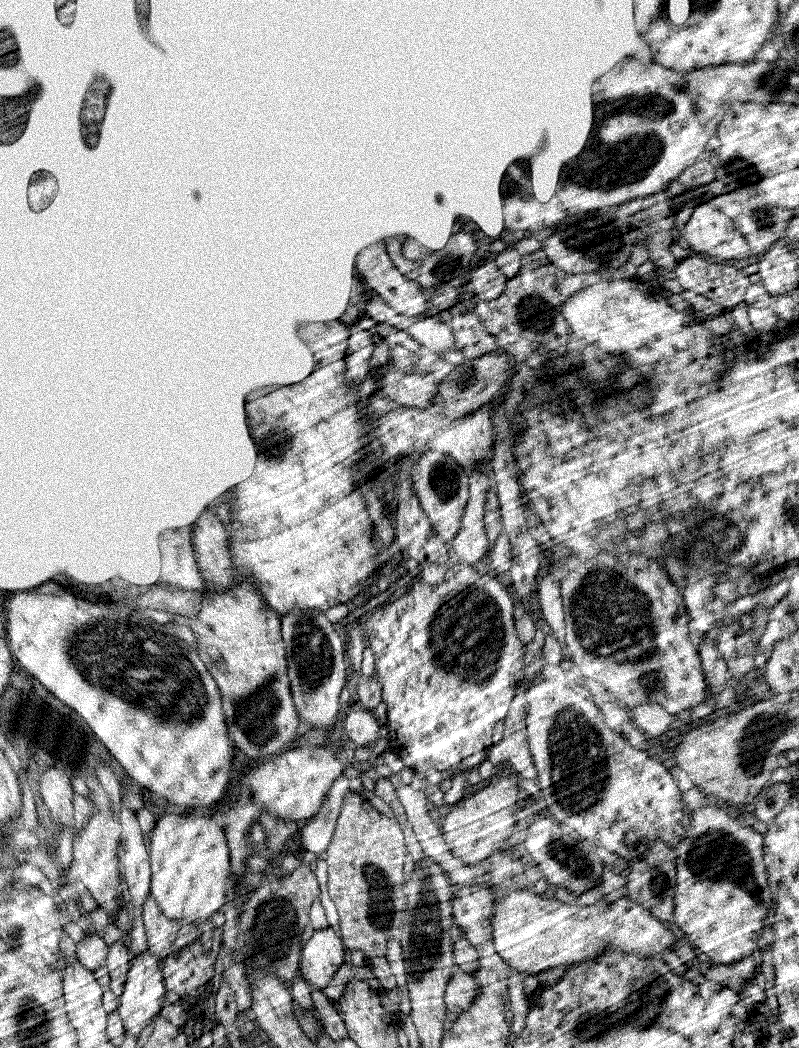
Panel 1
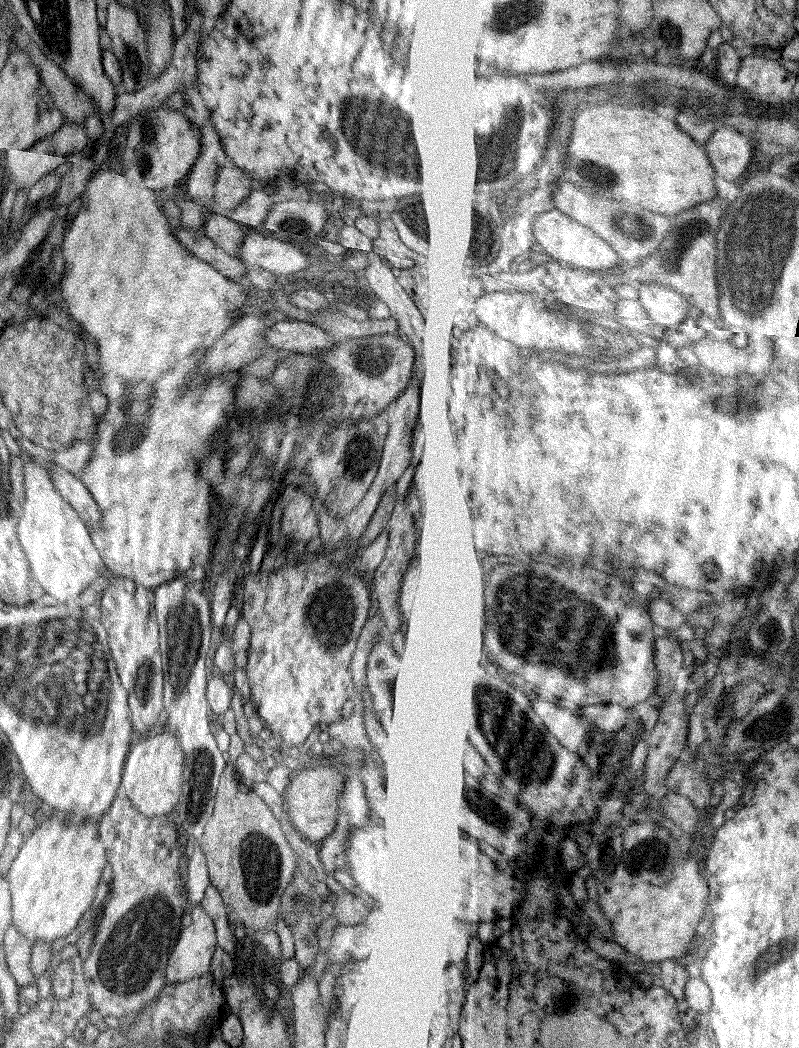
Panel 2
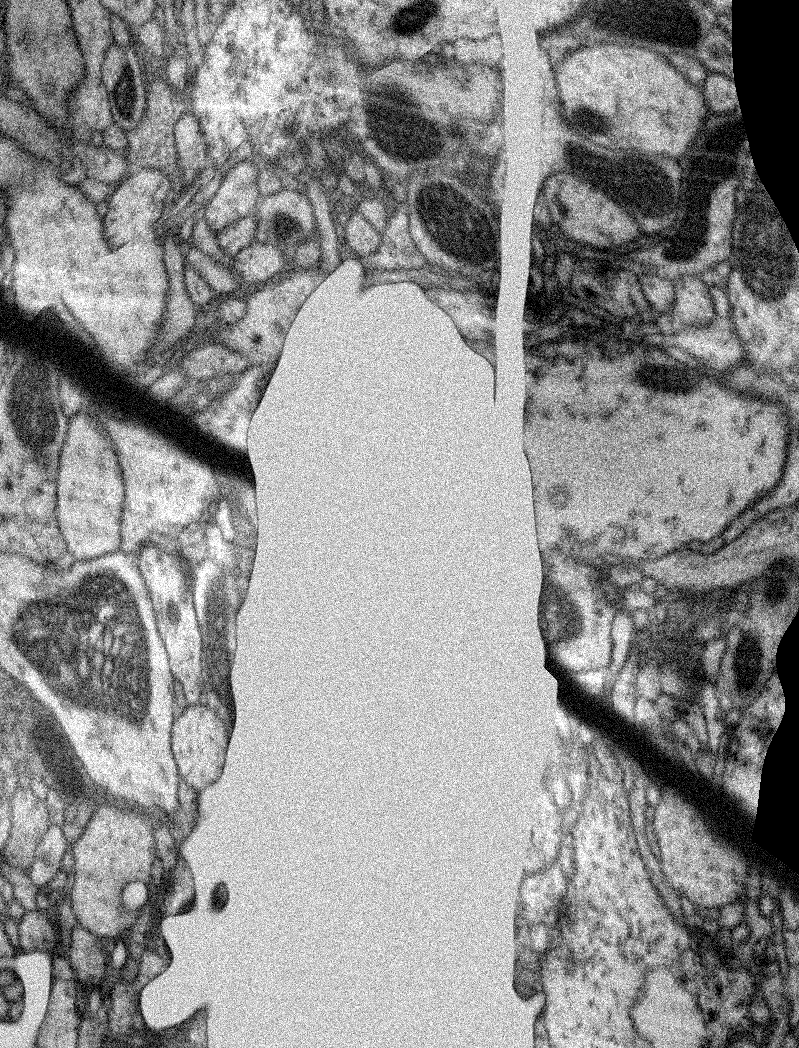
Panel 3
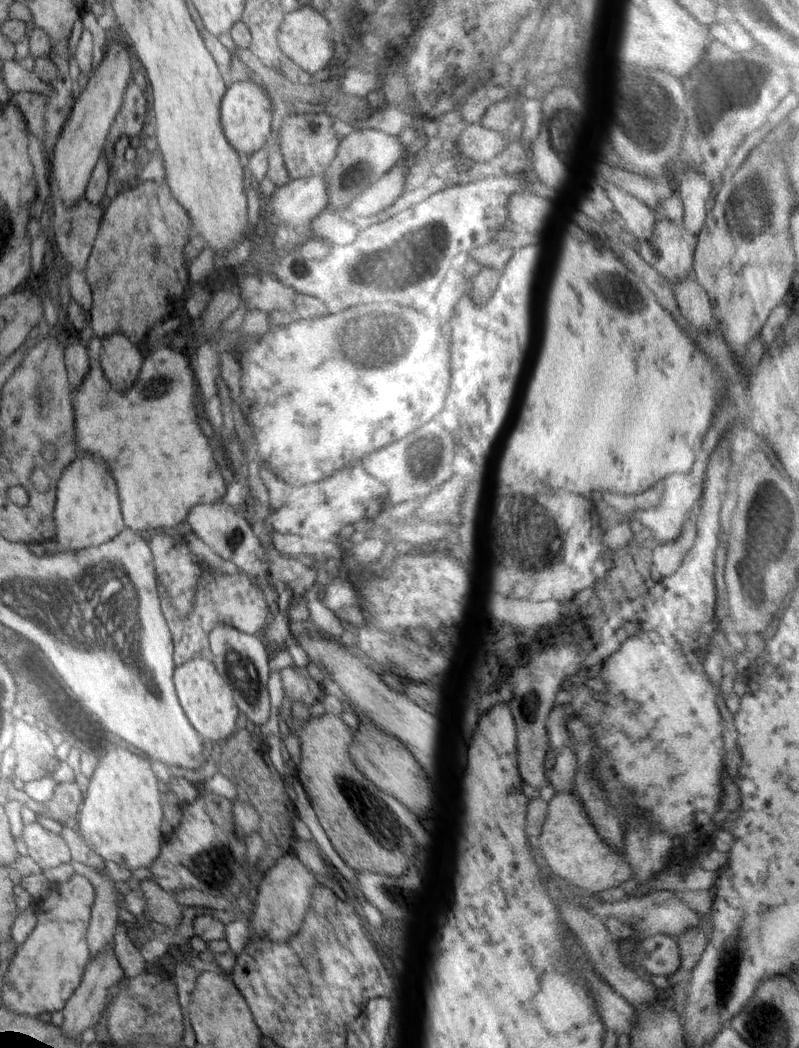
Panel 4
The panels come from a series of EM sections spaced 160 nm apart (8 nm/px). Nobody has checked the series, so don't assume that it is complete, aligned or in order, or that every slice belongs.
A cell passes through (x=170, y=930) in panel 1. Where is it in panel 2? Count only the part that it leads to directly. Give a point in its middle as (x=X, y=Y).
(x=17, y=950)

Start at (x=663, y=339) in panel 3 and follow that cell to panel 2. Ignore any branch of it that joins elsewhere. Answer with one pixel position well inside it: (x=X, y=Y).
(x=722, y=358)

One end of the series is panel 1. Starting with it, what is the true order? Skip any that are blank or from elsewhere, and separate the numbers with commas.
1, 2, 3, 4

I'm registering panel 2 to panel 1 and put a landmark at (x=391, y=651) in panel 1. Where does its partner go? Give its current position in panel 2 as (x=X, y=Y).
(x=249, y=621)

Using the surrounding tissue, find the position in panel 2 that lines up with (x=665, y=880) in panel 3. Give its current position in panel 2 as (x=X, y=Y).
(x=595, y=931)

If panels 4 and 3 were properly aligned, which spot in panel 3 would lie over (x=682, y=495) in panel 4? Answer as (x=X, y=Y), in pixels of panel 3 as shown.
(x=702, y=552)

